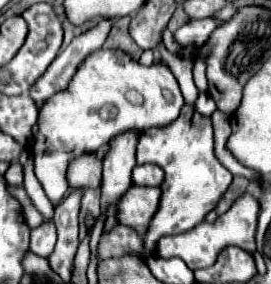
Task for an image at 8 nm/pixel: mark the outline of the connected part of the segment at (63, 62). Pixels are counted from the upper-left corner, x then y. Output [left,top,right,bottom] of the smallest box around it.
[30,18,114,110]

